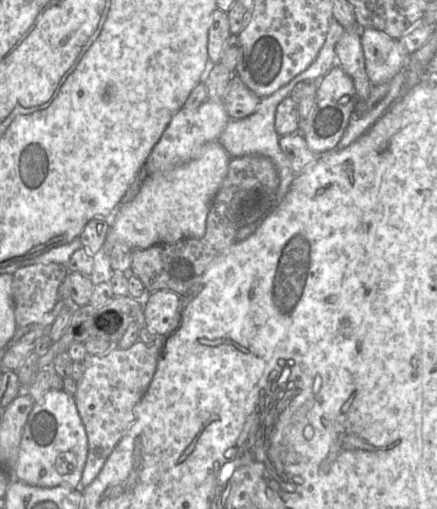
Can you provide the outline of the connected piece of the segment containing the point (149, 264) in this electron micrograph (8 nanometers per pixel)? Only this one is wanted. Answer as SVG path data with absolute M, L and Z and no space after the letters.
M244 155L231 158L227 174L209 210L204 236L201 238L185 238L174 243L156 244L145 249L135 249L132 251L130 273L139 277L145 288L150 292L172 290L184 298L210 265L236 241L238 231L270 212L279 182L277 169L268 157Z

